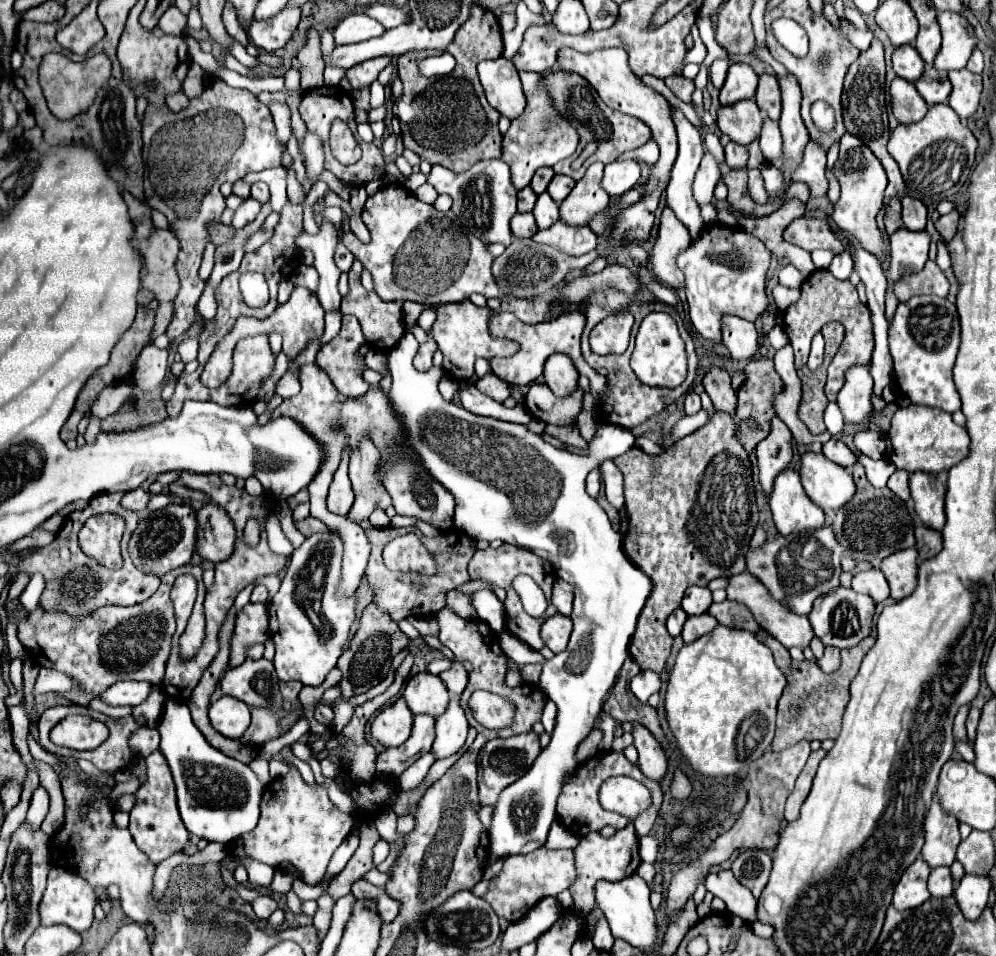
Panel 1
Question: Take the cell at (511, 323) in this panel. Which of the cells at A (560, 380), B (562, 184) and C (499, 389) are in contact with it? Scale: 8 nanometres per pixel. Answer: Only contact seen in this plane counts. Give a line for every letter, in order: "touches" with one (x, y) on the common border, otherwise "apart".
A: touches (562, 353)
B: apart
C: touches (502, 378)

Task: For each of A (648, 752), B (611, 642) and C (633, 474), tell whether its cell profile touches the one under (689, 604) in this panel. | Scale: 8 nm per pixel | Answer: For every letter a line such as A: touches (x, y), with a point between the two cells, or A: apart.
A: apart
B: apart
C: touches (689, 587)

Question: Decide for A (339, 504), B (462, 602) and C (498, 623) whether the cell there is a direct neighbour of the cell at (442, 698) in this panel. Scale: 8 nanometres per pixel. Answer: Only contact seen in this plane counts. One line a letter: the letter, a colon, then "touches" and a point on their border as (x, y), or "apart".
A: apart
B: apart
C: apart

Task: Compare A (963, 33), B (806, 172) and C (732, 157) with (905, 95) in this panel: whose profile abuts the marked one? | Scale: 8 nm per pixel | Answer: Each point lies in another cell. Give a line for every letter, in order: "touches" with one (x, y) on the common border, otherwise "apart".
A: apart
B: apart
C: apart

